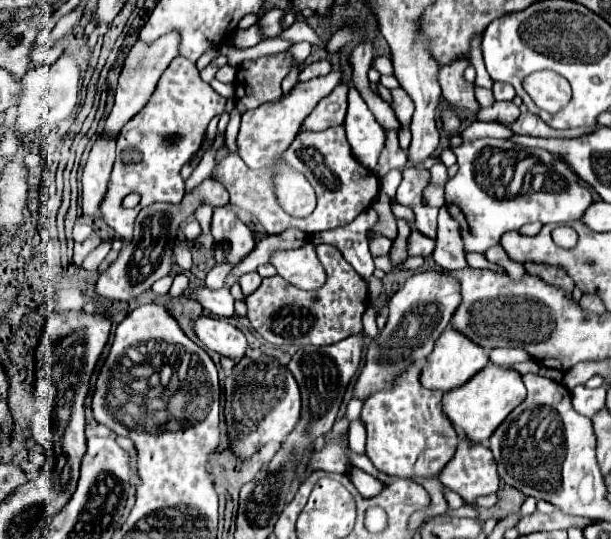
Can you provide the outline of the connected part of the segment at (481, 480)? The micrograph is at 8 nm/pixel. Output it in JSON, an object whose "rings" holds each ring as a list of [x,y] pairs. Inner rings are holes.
{"rings":[[[458,432],[460,444],[448,468],[440,474],[440,482],[458,492],[466,504],[474,504],[478,496],[486,496],[498,490],[498,472],[492,460],[492,452],[484,444],[470,442],[464,432]]]}

